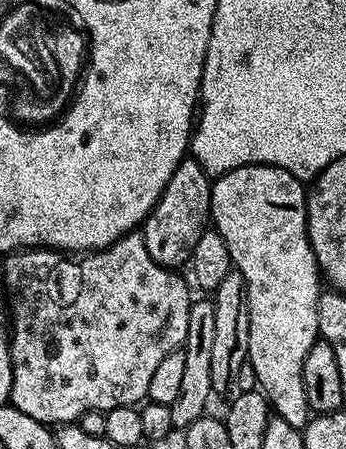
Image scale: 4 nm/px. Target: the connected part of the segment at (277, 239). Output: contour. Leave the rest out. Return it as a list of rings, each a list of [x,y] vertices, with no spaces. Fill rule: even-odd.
[[[244,165],[235,171],[227,171],[213,181],[209,215],[212,228],[216,229],[219,235],[223,235],[223,243],[227,243],[227,251],[231,251],[234,270],[241,273],[247,283],[247,311],[249,312],[249,356],[247,360],[251,363],[251,367],[255,367],[255,379],[260,392],[269,398],[272,412],[276,416],[282,417],[287,423],[291,423],[291,427],[304,430],[306,423],[309,422],[311,410],[307,403],[307,391],[303,387],[303,359],[307,359],[307,351],[311,351],[311,347],[319,340],[317,332],[319,311],[317,310],[317,304],[323,292],[323,278],[317,268],[317,260],[309,242],[309,203],[306,186],[295,175],[291,175],[291,171],[283,171],[283,167]]]

